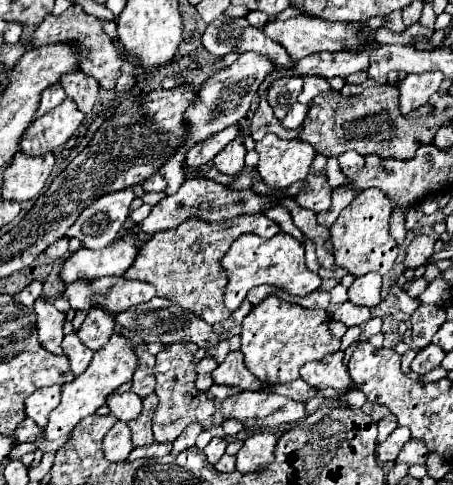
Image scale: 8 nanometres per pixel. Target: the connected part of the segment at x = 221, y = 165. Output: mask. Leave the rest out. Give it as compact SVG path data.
M242 137L232 141L218 157L214 157L214 167L224 173L224 175L236 175L240 169L244 169L244 157L246 157L246 147Z

